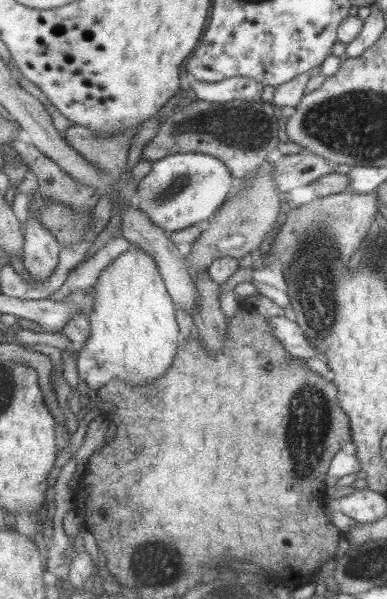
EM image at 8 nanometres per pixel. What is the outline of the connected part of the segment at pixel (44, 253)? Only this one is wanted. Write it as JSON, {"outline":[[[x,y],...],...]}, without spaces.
{"outline":[[[35,215],[26,223],[25,239],[24,268],[36,282],[50,280],[61,265],[61,255],[65,251],[61,242]]]}

